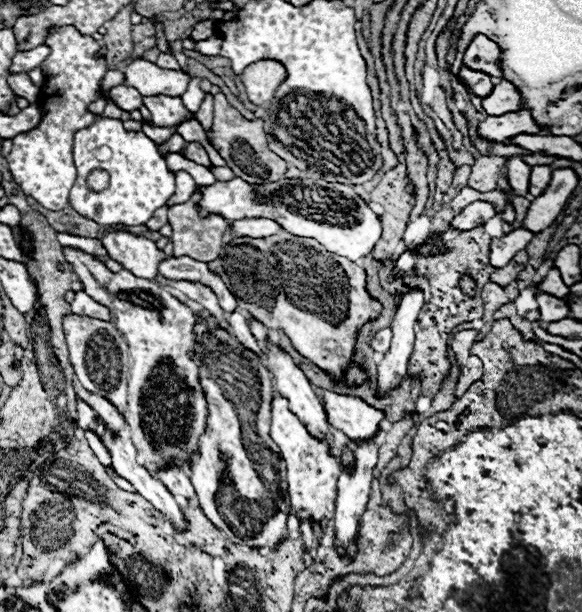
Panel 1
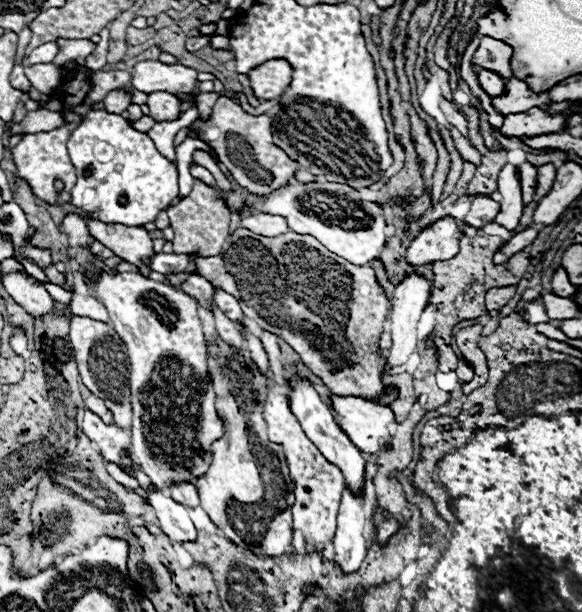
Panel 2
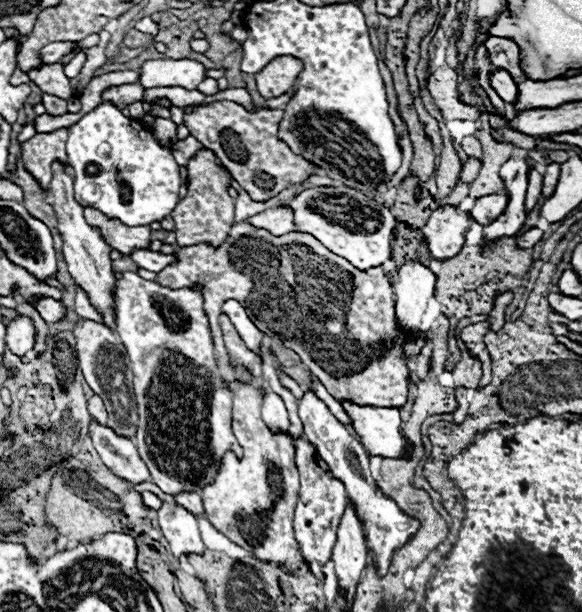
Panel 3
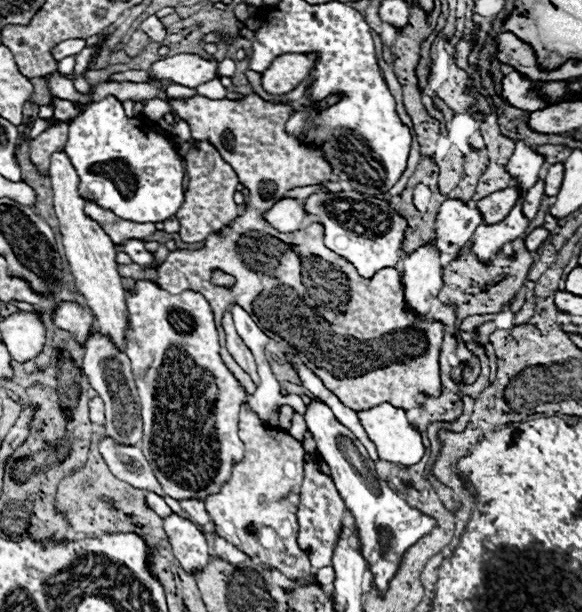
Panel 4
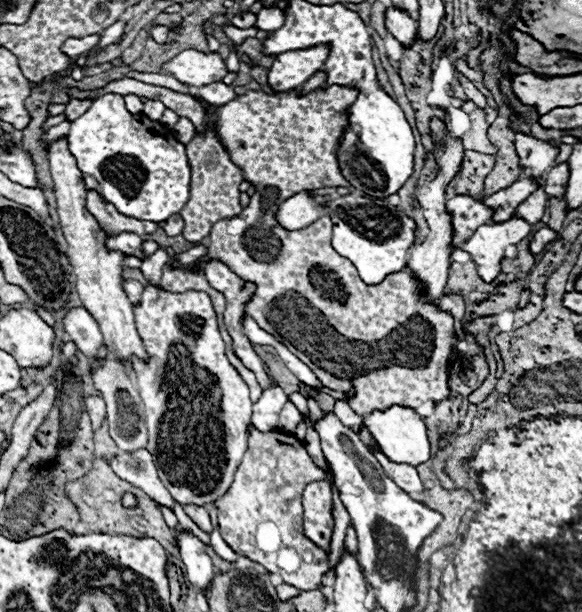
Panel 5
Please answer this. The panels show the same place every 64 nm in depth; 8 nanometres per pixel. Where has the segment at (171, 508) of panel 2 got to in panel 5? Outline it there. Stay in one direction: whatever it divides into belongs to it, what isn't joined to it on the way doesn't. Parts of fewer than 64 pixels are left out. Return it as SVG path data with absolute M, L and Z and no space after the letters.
M182 528L180 532L174 530L176 534L176 544L180 550L180 560L184 562L188 580L200 590L204 592L204 586L210 582L212 578L212 560L206 552L206 544L200 542L192 532L188 532L186 528Z

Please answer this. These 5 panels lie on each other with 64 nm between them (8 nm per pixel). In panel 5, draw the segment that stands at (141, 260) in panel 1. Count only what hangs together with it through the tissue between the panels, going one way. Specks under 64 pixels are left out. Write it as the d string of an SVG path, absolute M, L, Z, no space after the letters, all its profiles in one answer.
M88 192L86 208L110 236L118 236L122 232L134 232L138 236L144 236L144 234L156 232L156 228L158 228L158 224L144 224L140 220L120 216L120 212L116 212L116 208L112 208L112 204L104 204L104 200L100 198L98 192Z

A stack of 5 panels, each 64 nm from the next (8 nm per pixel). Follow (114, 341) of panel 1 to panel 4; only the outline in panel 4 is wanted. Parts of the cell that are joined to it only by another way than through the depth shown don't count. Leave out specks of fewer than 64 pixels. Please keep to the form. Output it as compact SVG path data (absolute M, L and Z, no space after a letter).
M92 332L84 342L84 358L82 358L82 372L86 374L90 386L98 392L98 396L106 404L106 432L122 444L136 446L142 440L142 420L140 420L140 404L134 388L134 376L130 368L130 360L124 350L114 346L110 336L102 332Z

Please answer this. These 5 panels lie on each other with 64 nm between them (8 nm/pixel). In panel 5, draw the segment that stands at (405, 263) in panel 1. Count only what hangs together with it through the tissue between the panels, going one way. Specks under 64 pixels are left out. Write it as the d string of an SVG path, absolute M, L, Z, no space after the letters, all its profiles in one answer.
M452 196L446 200L446 210L452 216L452 246L460 248L468 236L492 216L492 210L472 196Z

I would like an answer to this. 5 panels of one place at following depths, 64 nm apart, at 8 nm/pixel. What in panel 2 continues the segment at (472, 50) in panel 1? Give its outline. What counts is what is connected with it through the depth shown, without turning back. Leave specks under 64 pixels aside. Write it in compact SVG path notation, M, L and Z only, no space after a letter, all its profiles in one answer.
M482 36L480 46L476 48L476 52L472 56L472 66L496 72L502 78L506 74L502 70L504 60L510 60L510 56L512 56L512 48L508 44L502 44L500 40L494 40L490 36Z

